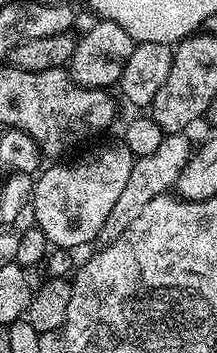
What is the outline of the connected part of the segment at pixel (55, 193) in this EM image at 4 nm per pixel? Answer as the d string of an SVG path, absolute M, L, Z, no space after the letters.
M122 143L108 145L76 160L74 163L54 163L37 176L30 204L35 211L35 226L43 231L49 244L53 248L73 250L91 240L94 241L100 234L100 229L109 218L110 210L114 207L127 180L133 170L135 157Z

